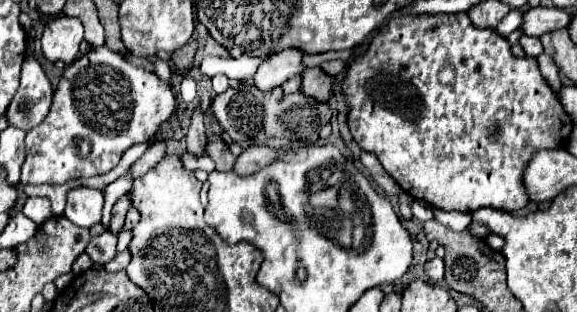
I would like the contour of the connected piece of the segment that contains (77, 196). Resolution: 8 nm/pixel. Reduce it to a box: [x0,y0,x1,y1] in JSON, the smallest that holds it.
[64,186,104,226]

